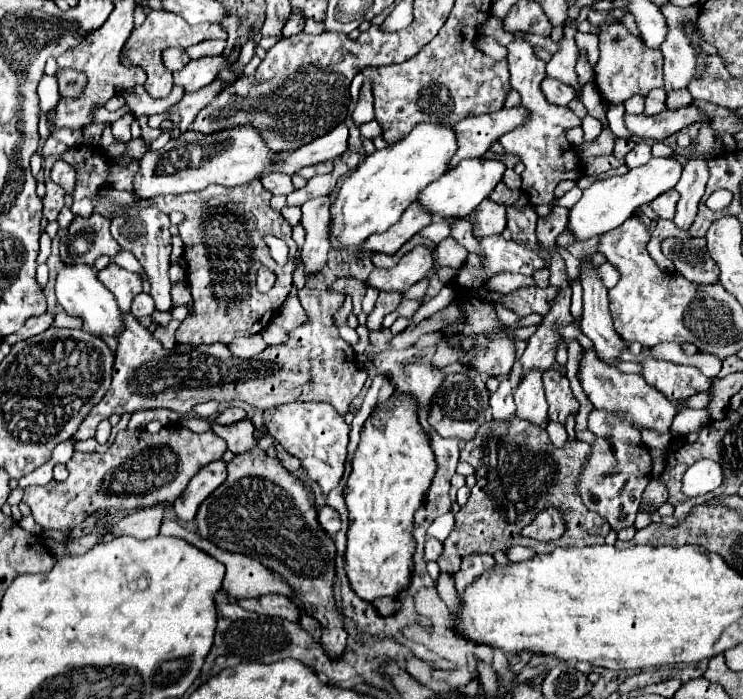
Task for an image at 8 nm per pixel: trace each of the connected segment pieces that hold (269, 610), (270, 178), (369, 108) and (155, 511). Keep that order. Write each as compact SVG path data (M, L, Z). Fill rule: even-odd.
M280 594L242 598L242 600L238 600L238 606L242 606L244 610L262 614L262 616L278 616L278 618L286 618L286 620L294 620L294 622L300 616L300 608L296 608L294 602L290 602L286 596L280 596Z
M278 172L264 176L264 178L262 178L262 184L264 184L264 188L270 190L272 194L284 194L284 196L288 196L288 194L294 190L290 176L278 174Z
M364 82L360 90L360 100L356 104L356 110L352 114L356 124L364 124L374 120L374 96L372 96L372 82Z
M152 506L152 508L140 508L134 514L122 518L114 528L114 536L132 536L138 540L154 538L160 532L164 506Z

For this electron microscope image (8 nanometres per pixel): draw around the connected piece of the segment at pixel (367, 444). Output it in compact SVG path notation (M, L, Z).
M390 396L388 402L378 404L362 428L362 438L354 452L352 472L348 476L348 484L344 490L344 502L350 518L348 544L344 554L346 576L350 578L350 588L360 598L368 602L382 596L396 598L410 584L410 558L414 554L414 536L412 536L414 512L420 508L434 474L436 474L434 452L430 448L428 436L418 424L414 402L410 402L410 398Z

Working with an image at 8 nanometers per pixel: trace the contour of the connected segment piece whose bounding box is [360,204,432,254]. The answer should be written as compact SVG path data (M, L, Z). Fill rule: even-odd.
M410 204L408 210L402 214L402 218L390 226L382 234L372 234L362 246L362 254L372 254L372 252L382 252L382 254L396 254L402 244L406 244L416 232L420 232L424 226L428 226L432 218L426 218L418 206Z

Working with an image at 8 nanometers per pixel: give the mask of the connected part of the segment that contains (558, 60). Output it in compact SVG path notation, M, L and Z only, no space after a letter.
M592 5L584 6L575 23L564 28L564 37L558 41L559 50L556 54L553 54L552 62L546 64L546 74L552 78L558 78L560 82L564 82L568 86L572 86L576 96L580 96L580 84L578 84L574 64L576 64L576 58L579 56L579 49L574 38L579 23L587 19L591 7Z

